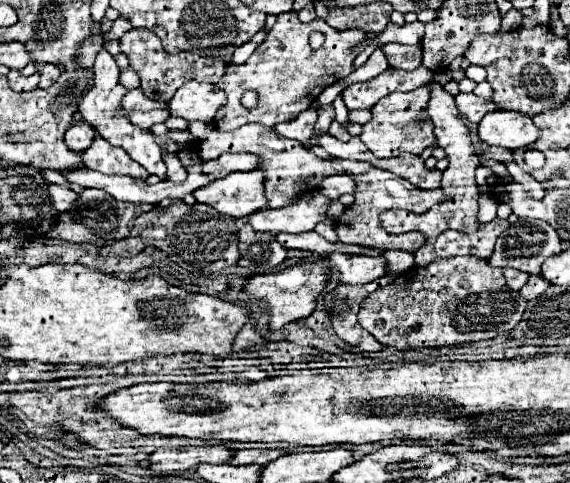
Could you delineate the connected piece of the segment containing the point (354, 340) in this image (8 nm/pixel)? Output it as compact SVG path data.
M396 274L392 276L382 276L370 284L362 284L362 286L348 286L348 284L338 284L334 290L324 294L324 310L328 312L330 320L332 320L332 328L338 334L338 338L342 338L346 344L360 348L364 352L378 352L384 346L378 344L374 340L374 336L370 336L370 332L362 330L362 326L358 324L358 308L360 302L374 290L390 284L396 278Z

